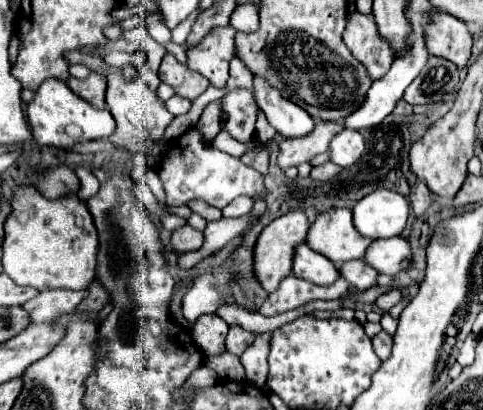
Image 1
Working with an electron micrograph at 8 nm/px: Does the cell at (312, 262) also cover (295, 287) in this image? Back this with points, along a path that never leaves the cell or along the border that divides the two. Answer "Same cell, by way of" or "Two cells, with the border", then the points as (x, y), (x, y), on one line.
Two cells, with the border (292, 275), (326, 287), (329, 284), (336, 283), (340, 277)

